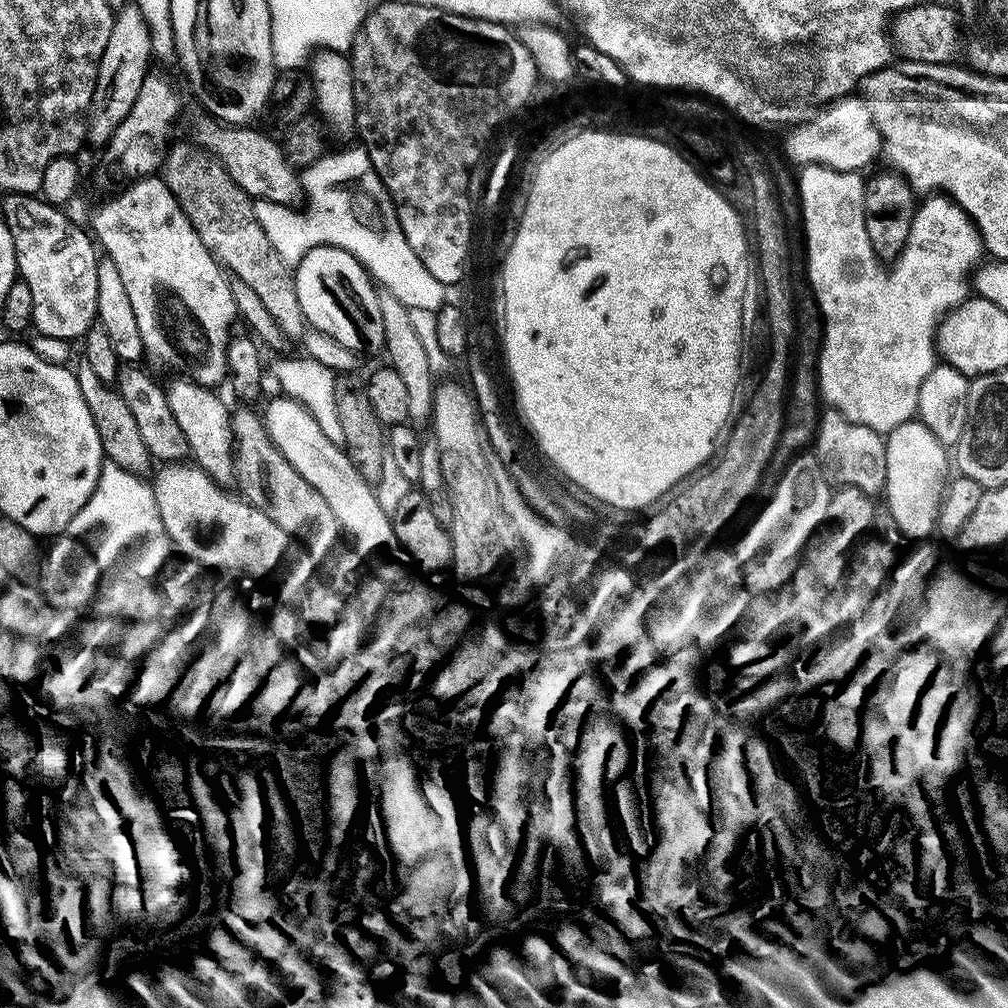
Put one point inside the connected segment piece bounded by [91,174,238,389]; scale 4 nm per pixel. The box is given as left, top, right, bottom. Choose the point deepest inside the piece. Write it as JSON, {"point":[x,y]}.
{"point":[181,297]}

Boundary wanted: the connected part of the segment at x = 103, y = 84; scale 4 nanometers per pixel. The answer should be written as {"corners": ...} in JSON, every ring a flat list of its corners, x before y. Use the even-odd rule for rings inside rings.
{"corners":[[132,2,115,13,110,30,110,38,106,42,106,50,100,59,98,78,92,95,92,105,88,107,87,139,99,146,107,145,117,126,130,114,138,92,142,90,142,82,150,75,148,63,153,63,151,48,151,32,147,28,146,19,139,13]]}

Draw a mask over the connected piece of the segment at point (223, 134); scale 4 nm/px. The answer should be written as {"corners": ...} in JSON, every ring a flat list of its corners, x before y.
{"corners":[[206,114,201,117,194,126,195,143,224,167,226,174,234,178,234,182,246,195,256,200,269,200,270,203,289,206,295,205,296,199,301,199,302,189,297,169,289,166,283,147,277,141,275,144,267,131,255,132,252,126,222,124]]}

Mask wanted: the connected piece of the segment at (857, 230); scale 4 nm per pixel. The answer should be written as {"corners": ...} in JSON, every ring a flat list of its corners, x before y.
{"corners":[[809,164,799,169,798,201,807,205,808,224,802,230,802,236,808,239,808,280,812,283,812,292,816,295,819,315,824,316,824,336,822,332,822,347,818,361,818,391,825,401,828,400,835,411,841,412,850,422,858,422,862,426,870,426,870,430,887,434,895,427,901,426,917,415,918,394,922,390,922,382,926,382,926,374,936,367,938,353,936,351,936,334,944,319,954,308,959,308,970,296,970,277,975,273,986,249,984,239,976,228,975,222,952,201,951,196,932,194,928,200,919,205,916,217,910,230,910,238,899,256,891,261,892,268,887,272,885,265,874,254,874,246,870,246,870,234,866,234,866,218,864,217,864,186,865,177,860,172,839,172,821,164]]}

